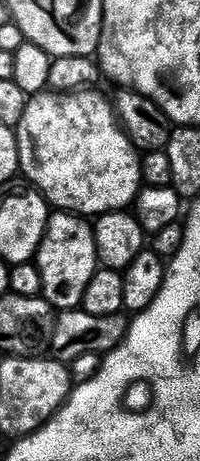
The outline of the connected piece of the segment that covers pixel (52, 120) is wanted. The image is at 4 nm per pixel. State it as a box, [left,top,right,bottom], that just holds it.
[16,90,144,218]

